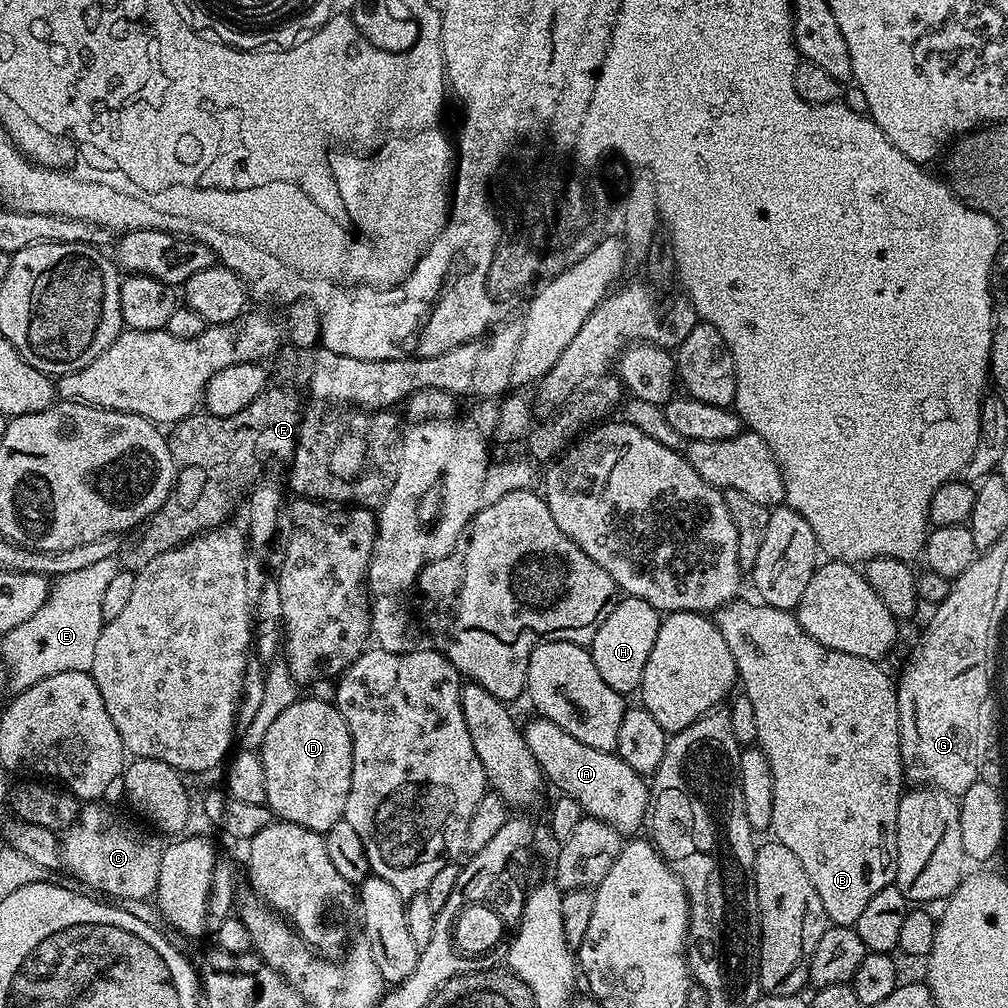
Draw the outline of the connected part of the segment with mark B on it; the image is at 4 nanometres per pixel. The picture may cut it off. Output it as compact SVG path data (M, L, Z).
M740 598L731 604L723 604L714 613L714 623L722 638L726 638L726 646L730 646L730 654L734 654L736 675L742 685L743 695L750 698L750 706L754 706L754 722L758 722L756 744L766 754L770 762L770 770L774 774L774 818L771 831L775 839L779 840L782 846L787 846L798 858L798 862L802 862L802 870L806 870L814 890L818 890L818 898L822 898L822 906L829 921L836 926L852 926L855 925L858 914L862 914L864 907L870 903L870 898L874 898L878 890L882 890L896 879L896 815L902 789L906 784L900 753L896 684L893 677L891 680L879 668L881 665L877 661L830 650L822 646L822 642L810 638L810 634L802 630L802 626L791 611L776 609L763 602L755 603L747 604L743 598Z

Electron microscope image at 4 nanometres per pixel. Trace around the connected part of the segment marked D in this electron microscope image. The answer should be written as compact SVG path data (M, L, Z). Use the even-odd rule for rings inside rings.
M298 698L271 724L258 751L266 770L266 803L272 809L273 817L321 834L344 819L346 794L350 794L352 777L352 739L335 703Z

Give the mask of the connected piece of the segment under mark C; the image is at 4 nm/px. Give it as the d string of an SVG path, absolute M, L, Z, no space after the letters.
M85 803L81 807L80 817L63 833L60 842L63 867L68 867L85 884L85 889L93 888L88 889L93 893L120 902L144 900L147 896L149 899L156 891L165 845L160 844L159 835L151 836L147 827L144 829L131 824L126 817L119 816L110 805L104 803Z

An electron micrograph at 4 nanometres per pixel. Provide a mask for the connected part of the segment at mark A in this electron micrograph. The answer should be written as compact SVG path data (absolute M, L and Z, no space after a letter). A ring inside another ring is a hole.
M537 715L522 731L526 738L526 746L530 746L530 754L534 754L534 762L544 772L544 779L557 789L557 793L574 798L582 806L582 810L595 820L606 822L621 837L628 838L639 828L643 829L650 811L650 784L641 773L630 770L626 762L617 756L615 751L603 752L594 750L594 746L586 746L586 742L578 742L566 734L554 722Z

